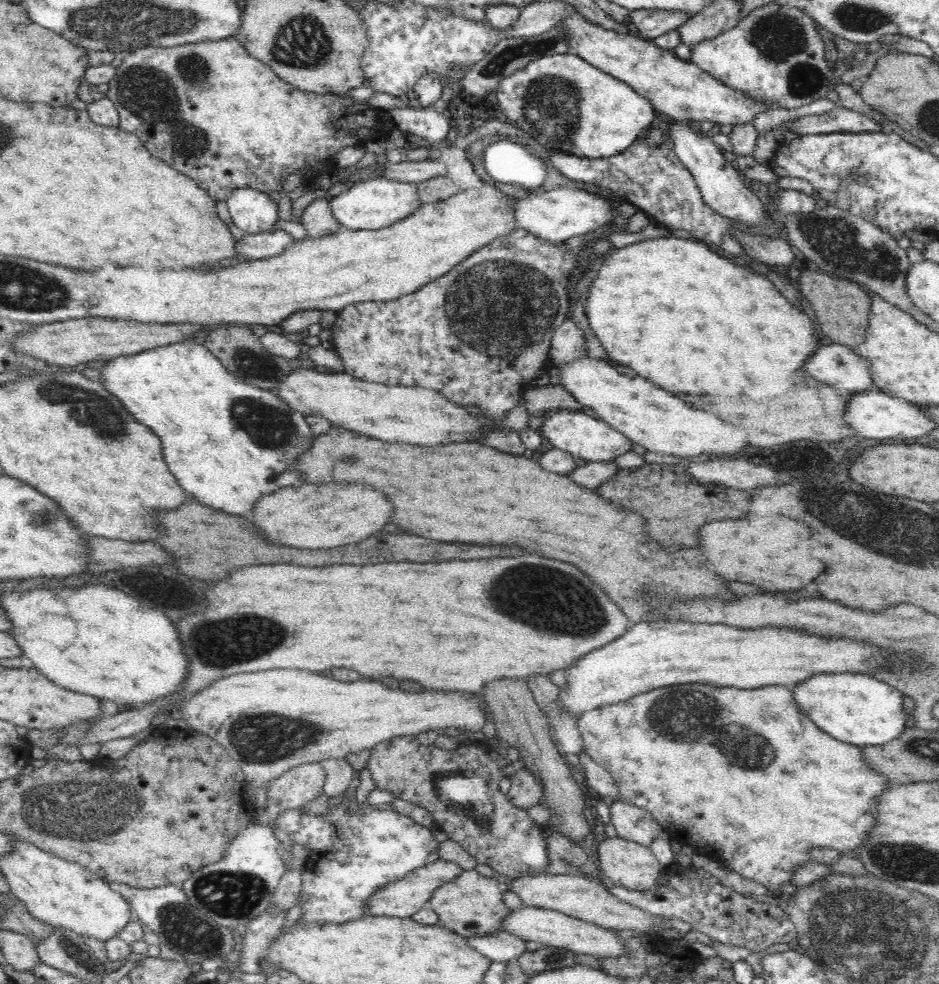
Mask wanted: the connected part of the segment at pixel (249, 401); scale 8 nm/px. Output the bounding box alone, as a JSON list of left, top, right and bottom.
[99,334,312,514]

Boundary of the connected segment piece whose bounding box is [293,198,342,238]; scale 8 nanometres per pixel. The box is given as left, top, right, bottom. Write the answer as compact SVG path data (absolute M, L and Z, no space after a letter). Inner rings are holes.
M324 198L316 199L301 212L302 216L293 219L302 224L307 236L318 238L318 236L334 234L334 232L342 230L342 226L332 217L330 203Z

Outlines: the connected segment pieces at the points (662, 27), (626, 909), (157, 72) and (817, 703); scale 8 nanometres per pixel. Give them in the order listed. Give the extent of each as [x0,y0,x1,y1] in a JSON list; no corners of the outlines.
[[629,10,690,38],[503,872,690,934],[106,36,399,217],[792,674,909,746]]

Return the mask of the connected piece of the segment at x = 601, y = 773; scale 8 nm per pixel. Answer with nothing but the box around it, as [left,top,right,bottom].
[577,750,618,800]

